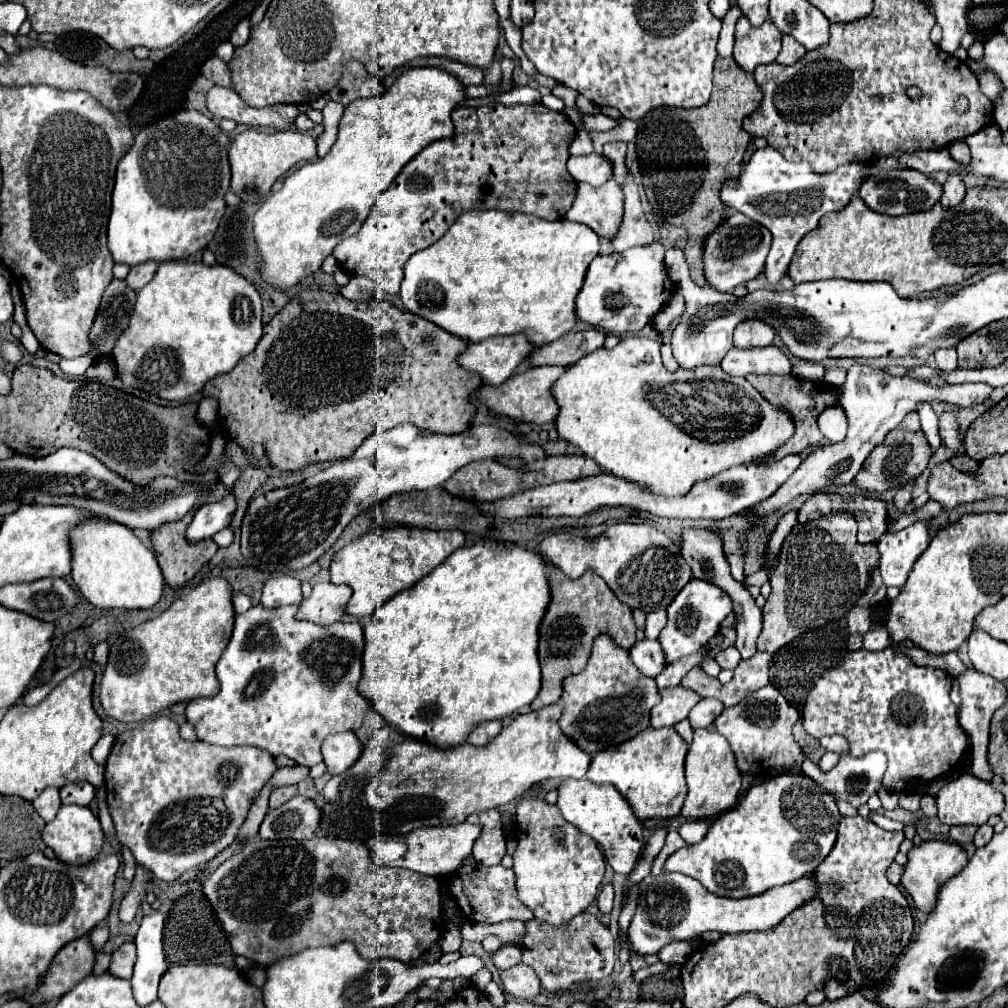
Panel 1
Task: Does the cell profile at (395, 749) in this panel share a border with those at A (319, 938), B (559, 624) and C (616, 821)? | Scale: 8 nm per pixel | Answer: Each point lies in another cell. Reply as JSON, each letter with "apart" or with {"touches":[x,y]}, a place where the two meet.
{"A":{"touches":[345,839]},"B":{"touches":[543,707]},"C":{"touches":[573,779]}}

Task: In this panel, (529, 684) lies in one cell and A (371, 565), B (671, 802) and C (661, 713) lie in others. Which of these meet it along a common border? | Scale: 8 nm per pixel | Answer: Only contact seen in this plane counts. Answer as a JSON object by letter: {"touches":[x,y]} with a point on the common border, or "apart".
{"A":{"touches":[415,583]},"B":"apart","C":"apart"}

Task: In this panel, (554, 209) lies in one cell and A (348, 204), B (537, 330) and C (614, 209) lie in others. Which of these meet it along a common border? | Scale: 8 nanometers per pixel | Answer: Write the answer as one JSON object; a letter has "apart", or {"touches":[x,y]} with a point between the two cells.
{"A":{"touches":[397,175]},"B":{"touches":[423,248]},"C":{"touches":[573,200]}}

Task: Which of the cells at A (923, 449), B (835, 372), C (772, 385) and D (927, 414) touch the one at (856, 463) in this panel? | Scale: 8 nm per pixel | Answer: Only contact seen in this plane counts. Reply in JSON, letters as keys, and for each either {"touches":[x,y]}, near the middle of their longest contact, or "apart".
{"A":{"touches":[881,442]},"B":{"touches":[845,379]},"C":{"touches":[837,395]},"D":{"touches":[922,402]}}

